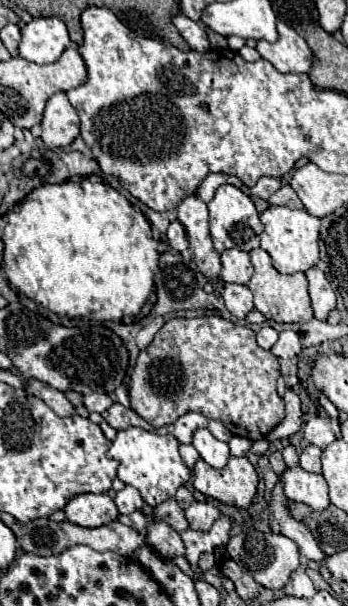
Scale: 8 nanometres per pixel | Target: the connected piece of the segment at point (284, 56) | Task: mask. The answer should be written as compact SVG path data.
M283 21L277 23L279 39L275 43L257 41L259 55L281 73L307 73L311 69L313 53L303 37Z

